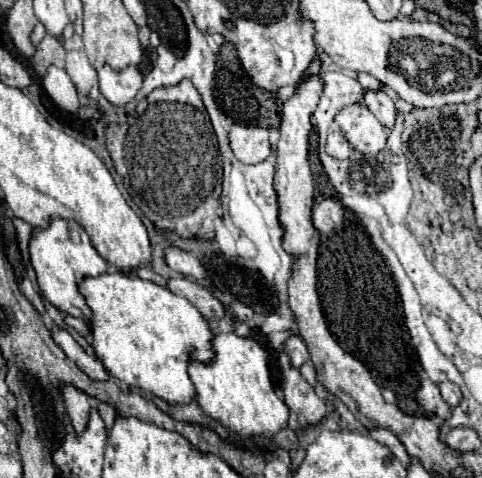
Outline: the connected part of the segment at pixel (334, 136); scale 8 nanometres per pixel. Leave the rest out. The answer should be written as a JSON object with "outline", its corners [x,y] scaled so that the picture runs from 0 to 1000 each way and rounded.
{"outline":[[[699,268],[683,276],[674,314],[678,314],[678,322],[683,322],[687,331],[695,331],[695,335],[720,335],[724,322],[728,322],[728,305],[724,305],[724,297],[716,293],[716,285],[712,285]]]}

